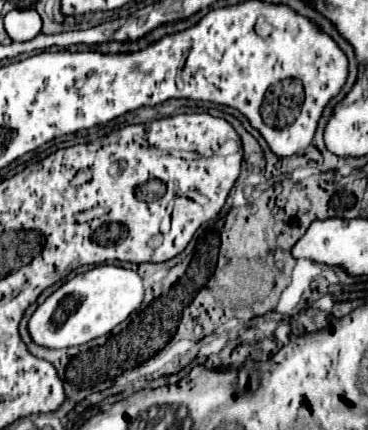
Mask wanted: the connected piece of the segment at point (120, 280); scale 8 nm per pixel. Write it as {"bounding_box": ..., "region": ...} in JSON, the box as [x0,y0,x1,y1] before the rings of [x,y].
{"bounding_box":[27,265,143,349],"region":[[[97,265],[85,273],[75,275],[55,289],[31,315],[27,331],[33,343],[49,349],[63,349],[83,345],[109,333],[115,325],[125,321],[135,309],[139,309],[143,299],[141,277],[123,267]]]}

